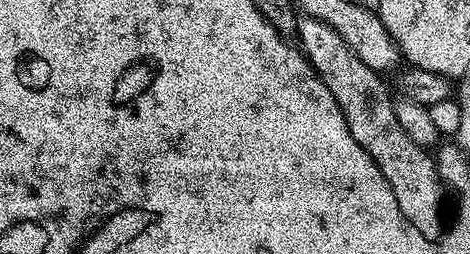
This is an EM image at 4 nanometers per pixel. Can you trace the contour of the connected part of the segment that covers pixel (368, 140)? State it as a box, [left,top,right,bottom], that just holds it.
[295,16,445,236]

